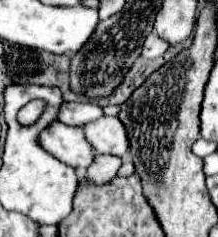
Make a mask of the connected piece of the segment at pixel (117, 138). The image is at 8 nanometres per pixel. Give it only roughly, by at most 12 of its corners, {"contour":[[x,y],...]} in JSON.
{"contour":[[116,116],[82,130],[94,152],[124,156],[126,130]]}

